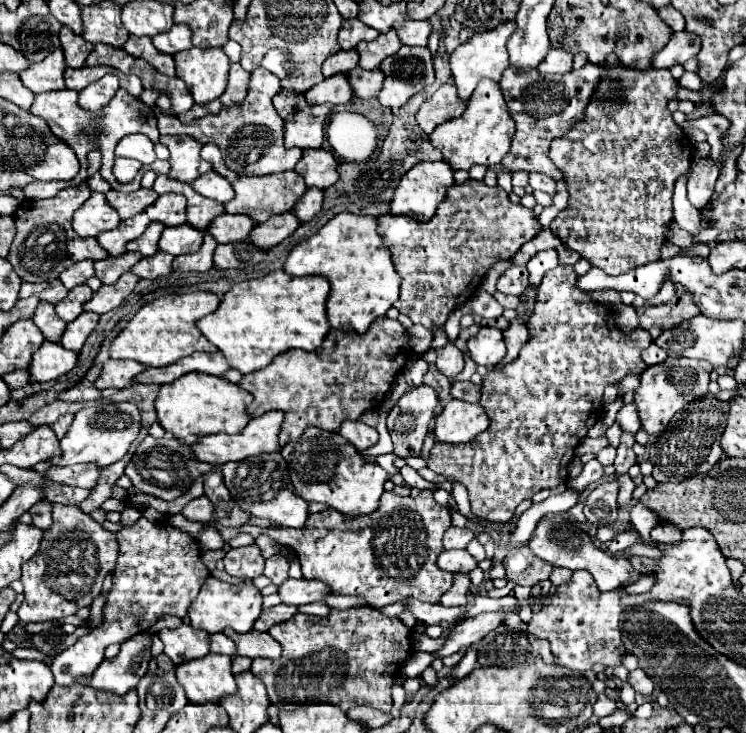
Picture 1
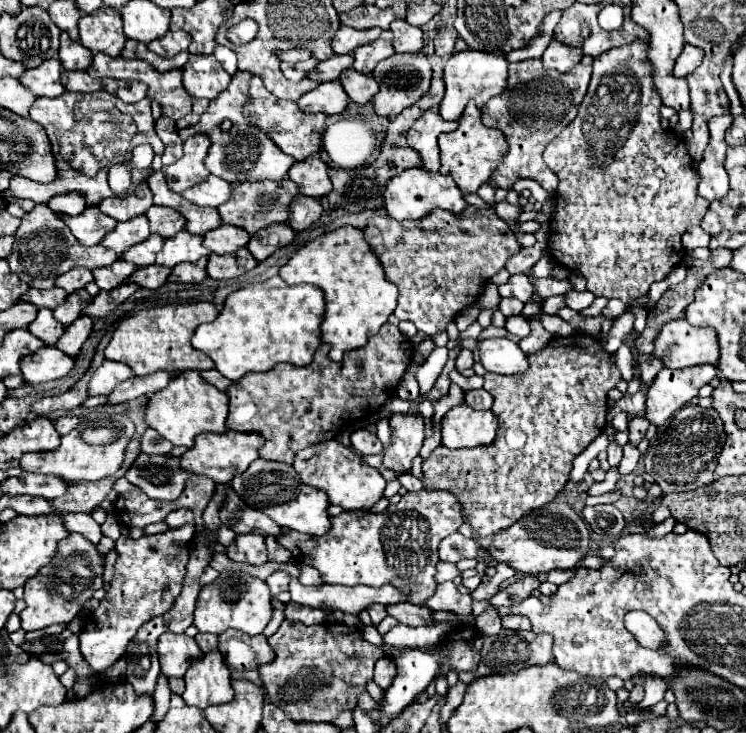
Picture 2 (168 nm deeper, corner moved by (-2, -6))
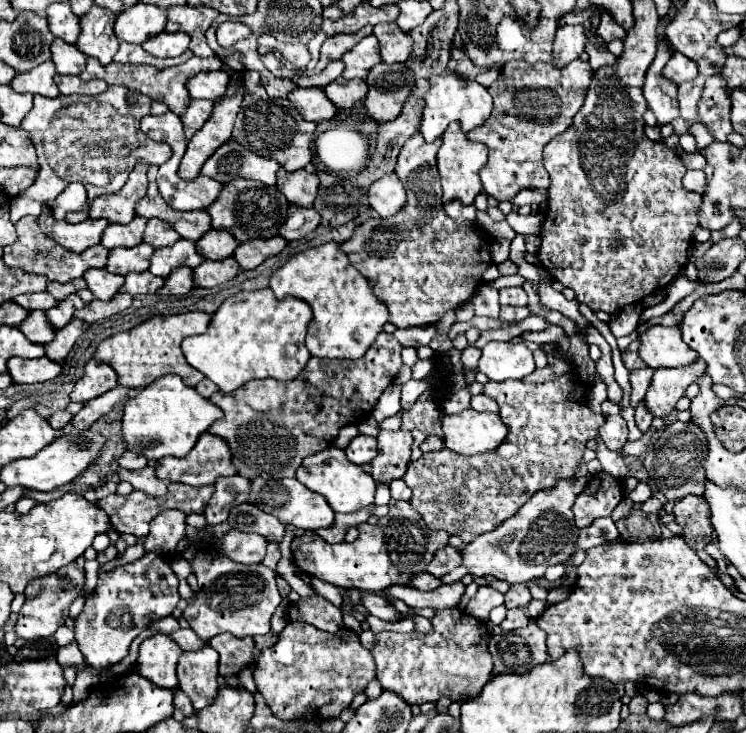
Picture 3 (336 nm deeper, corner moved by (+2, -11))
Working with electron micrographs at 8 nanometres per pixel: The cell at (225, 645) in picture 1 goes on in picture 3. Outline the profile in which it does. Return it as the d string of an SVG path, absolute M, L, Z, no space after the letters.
M179 629L177 633L171 635L175 639L175 643L183 649L183 651L197 651L199 647L207 645L203 639L199 639L191 629Z

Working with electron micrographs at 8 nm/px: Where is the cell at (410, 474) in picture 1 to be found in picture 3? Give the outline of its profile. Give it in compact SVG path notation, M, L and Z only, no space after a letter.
M395 479L395 481L391 481L389 487L391 487L391 497L393 497L393 499L397 499L397 501L399 501L399 499L409 501L409 499L411 499L411 489L405 485L403 479Z

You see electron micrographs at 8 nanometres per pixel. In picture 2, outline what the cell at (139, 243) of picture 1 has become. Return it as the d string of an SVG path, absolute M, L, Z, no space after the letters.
M151 234L145 242L141 242L137 246L131 246L129 250L125 250L121 258L127 260L127 262L131 262L131 264L135 264L135 266L139 266L139 268L143 268L143 266L149 266L149 264L155 262L155 256L157 256L157 252L161 248L163 248L163 238Z

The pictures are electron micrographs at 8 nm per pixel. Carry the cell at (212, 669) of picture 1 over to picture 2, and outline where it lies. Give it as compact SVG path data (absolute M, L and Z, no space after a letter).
M211 650L203 658L195 658L185 674L185 684L183 700L187 706L203 710L207 706L227 704L233 700L231 674L229 668L223 666L219 650Z

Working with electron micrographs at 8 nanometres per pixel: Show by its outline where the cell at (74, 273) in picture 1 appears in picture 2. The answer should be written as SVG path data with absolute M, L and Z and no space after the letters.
M73 268L65 274L61 274L59 278L55 278L55 286L63 288L67 294L85 288L89 282L93 282L93 274L87 268Z

